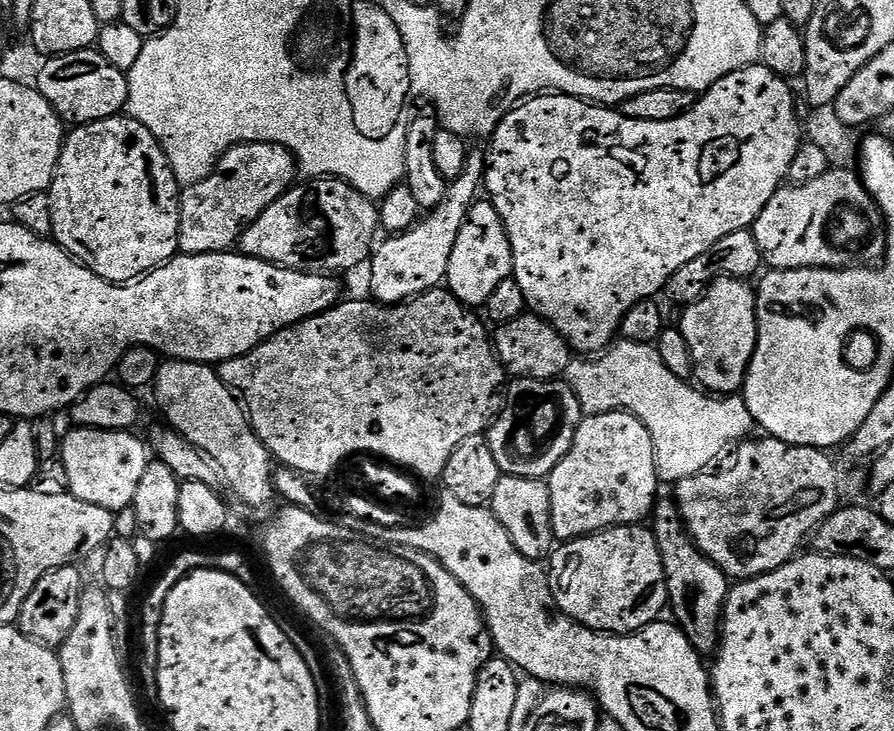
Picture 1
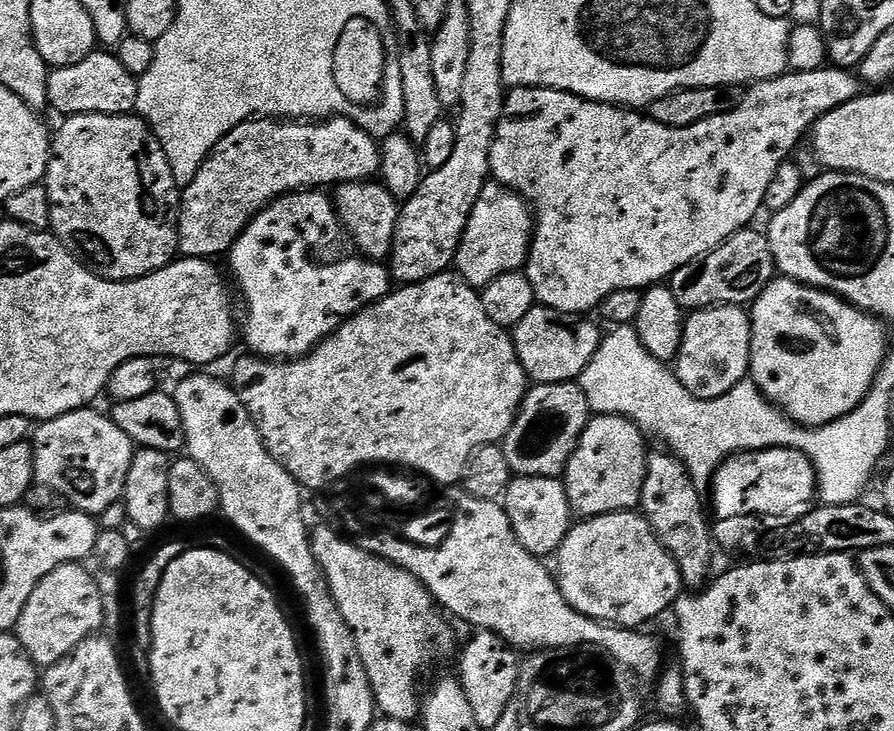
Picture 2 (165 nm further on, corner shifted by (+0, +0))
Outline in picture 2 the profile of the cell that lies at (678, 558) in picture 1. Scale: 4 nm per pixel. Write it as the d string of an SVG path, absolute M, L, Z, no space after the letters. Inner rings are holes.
M652 450L648 453L646 482L642 482L642 494L640 495L638 508L642 515L648 519L649 526L662 542L664 549L674 558L685 585L700 584L696 586L704 586L709 583L710 577L713 575L712 548L714 549L714 528L710 523L709 513L706 511L706 500L705 497L704 500L700 497L703 496L701 489L694 486L684 461L671 450L663 451L656 452L656 450Z

